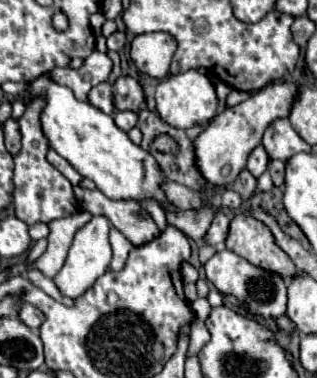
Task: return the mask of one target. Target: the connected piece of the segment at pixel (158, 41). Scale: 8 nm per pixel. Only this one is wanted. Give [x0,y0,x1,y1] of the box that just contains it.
[131,32,177,78]

